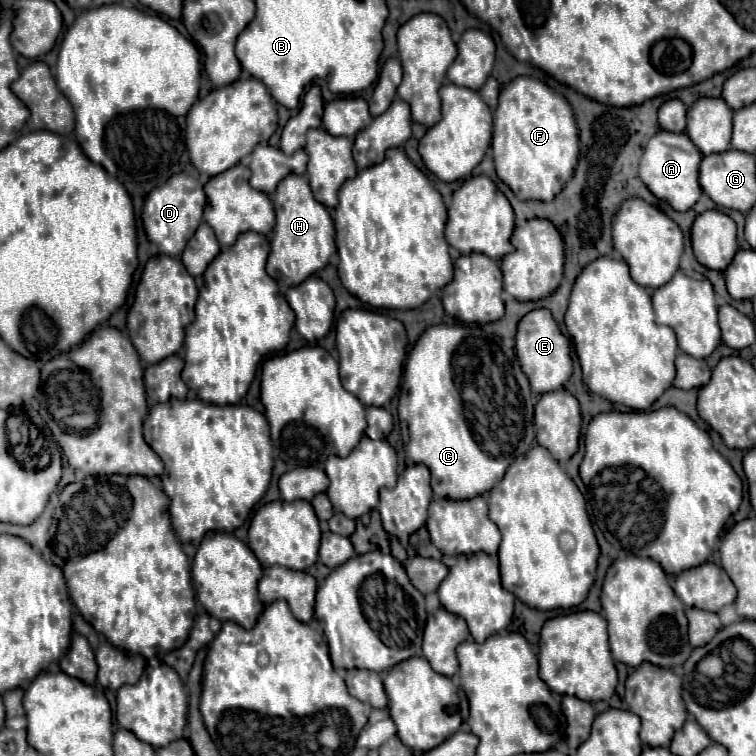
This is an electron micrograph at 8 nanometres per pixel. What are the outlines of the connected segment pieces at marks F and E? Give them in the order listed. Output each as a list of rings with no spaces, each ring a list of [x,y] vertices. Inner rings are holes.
[[[520,76],[514,78],[510,84],[506,84],[500,90],[498,106],[494,112],[494,128],[492,128],[492,156],[496,164],[498,178],[510,186],[510,190],[522,198],[522,200],[544,200],[550,202],[562,186],[572,176],[576,162],[578,162],[578,128],[572,114],[570,104],[566,98],[552,88],[548,88],[544,82]]]
[[[546,308],[532,310],[518,322],[516,354],[522,364],[522,372],[526,372],[528,380],[530,380],[530,388],[534,388],[536,394],[560,390],[572,374],[570,340],[560,332],[556,320],[552,318],[550,310],[546,310]]]

